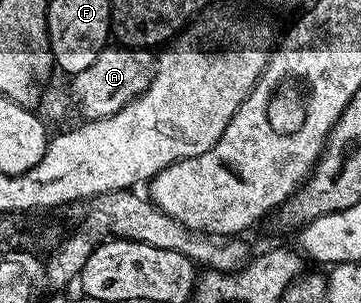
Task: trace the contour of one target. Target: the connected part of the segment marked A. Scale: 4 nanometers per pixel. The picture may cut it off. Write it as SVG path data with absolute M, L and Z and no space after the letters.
M111 43L101 51L101 55L97 55L97 59L93 59L93 63L89 63L89 67L85 67L85 71L77 71L73 74L70 78L72 93L70 96L73 101L73 96L75 96L75 101L79 104L80 118L88 121L105 119L109 115L117 115L117 111L121 111L121 107L125 107L133 99L137 99L137 95L144 93L151 82L152 72L153 53L151 49L132 49L129 45Z

